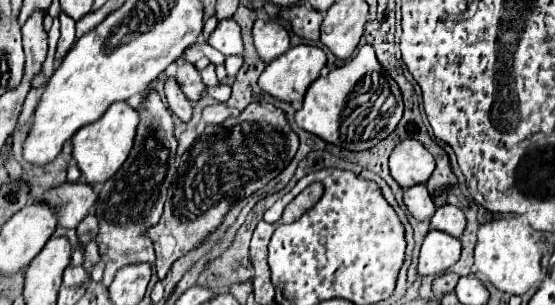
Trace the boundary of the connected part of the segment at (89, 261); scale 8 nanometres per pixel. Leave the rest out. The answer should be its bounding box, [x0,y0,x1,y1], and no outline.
[84,241,100,277]

